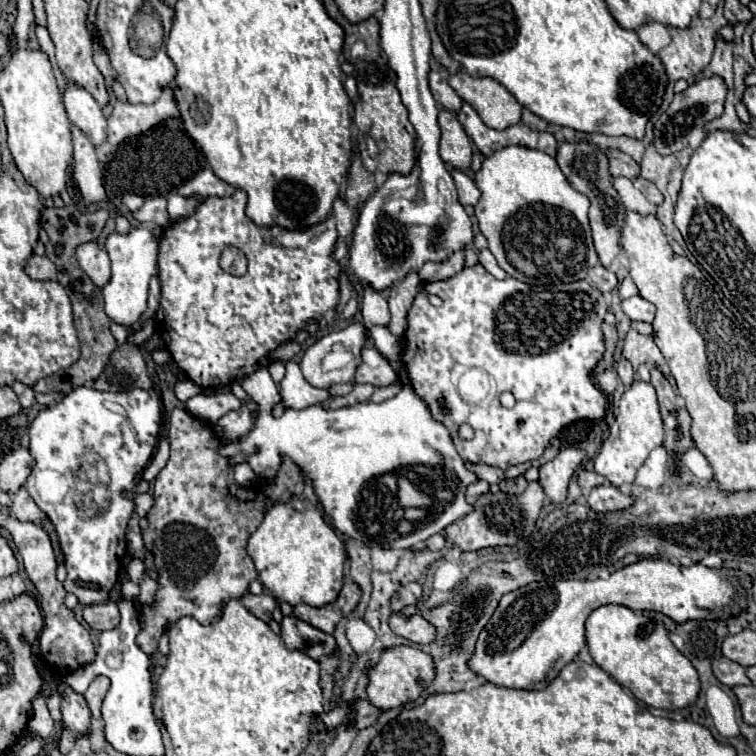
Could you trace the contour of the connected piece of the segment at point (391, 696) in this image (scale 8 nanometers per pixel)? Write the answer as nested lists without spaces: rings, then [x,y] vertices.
[[[394,646],[382,654],[382,658],[374,664],[374,668],[370,668],[368,678],[370,678],[366,686],[368,700],[380,710],[390,710],[390,708],[398,708],[420,698],[422,690],[434,680],[434,662],[430,654],[422,652],[420,648]]]

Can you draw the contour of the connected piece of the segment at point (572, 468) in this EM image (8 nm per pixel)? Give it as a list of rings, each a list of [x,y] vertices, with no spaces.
[[[570,446],[570,448],[562,448],[554,460],[540,466],[538,482],[552,502],[562,504],[566,500],[568,484],[582,460],[584,460],[584,452],[580,448]]]

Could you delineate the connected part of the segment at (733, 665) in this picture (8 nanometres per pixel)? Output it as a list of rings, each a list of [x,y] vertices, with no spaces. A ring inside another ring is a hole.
[[[714,658],[712,662],[712,670],[716,674],[716,678],[726,684],[726,686],[738,686],[738,684],[750,684],[750,678],[746,676],[746,668],[740,666],[738,662],[734,660],[728,660],[728,658]]]

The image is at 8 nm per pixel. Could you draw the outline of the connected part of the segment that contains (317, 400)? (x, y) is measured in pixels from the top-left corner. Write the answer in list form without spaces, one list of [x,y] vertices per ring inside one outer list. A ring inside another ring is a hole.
[[[293,360],[285,363],[286,375],[284,380],[280,382],[280,396],[282,402],[274,406],[274,416],[280,416],[284,408],[308,408],[312,404],[322,404],[326,402],[330,396],[328,390],[320,390],[310,386],[301,372],[299,364]]]

